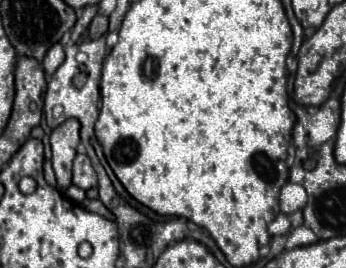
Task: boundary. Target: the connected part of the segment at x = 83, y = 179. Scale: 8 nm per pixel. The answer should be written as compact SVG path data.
M76 155L74 159L74 177L72 183L80 189L90 189L96 187L96 171L92 169L92 163L88 159L88 155Z

